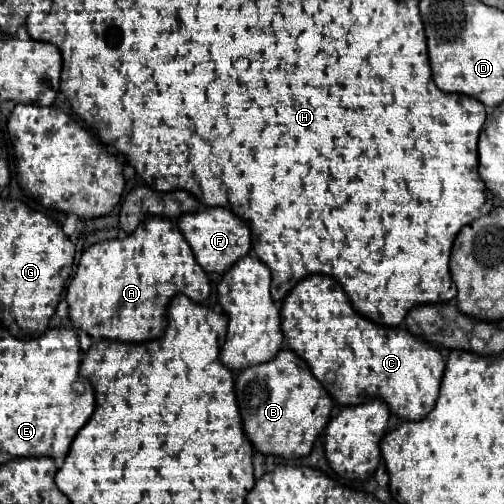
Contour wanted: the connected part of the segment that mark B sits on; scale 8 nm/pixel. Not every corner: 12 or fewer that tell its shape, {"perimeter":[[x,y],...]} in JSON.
{"perimeter":[[290,348],[238,372],[260,452],[310,454],[334,410]]}

